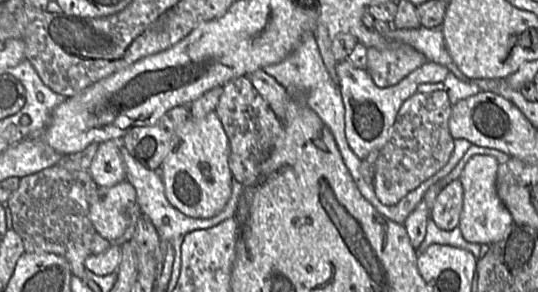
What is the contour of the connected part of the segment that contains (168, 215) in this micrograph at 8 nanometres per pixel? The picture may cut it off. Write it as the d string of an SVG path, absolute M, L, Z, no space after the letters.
M123 139L117 140L117 144L119 146L120 153L125 165L126 170L125 180L128 181L130 184L132 184L136 190L137 202L139 204L142 215L147 216L152 221L153 225L157 229L160 240L165 240L172 244L174 248L174 257L175 253L178 253L178 257L180 257L180 270L181 270L181 256L182 256L181 246L185 236L188 233L193 232L195 230L208 229L218 225L219 223L228 218L235 217L236 206L238 204L238 200L244 186L233 179L231 197L227 202L226 206L224 207L224 209L219 214L209 219L191 218L181 213L179 210L173 207L167 200L164 190L163 179L161 176L161 170L160 172L157 172L154 170L149 170L146 167L144 167L125 148L123 144Z

